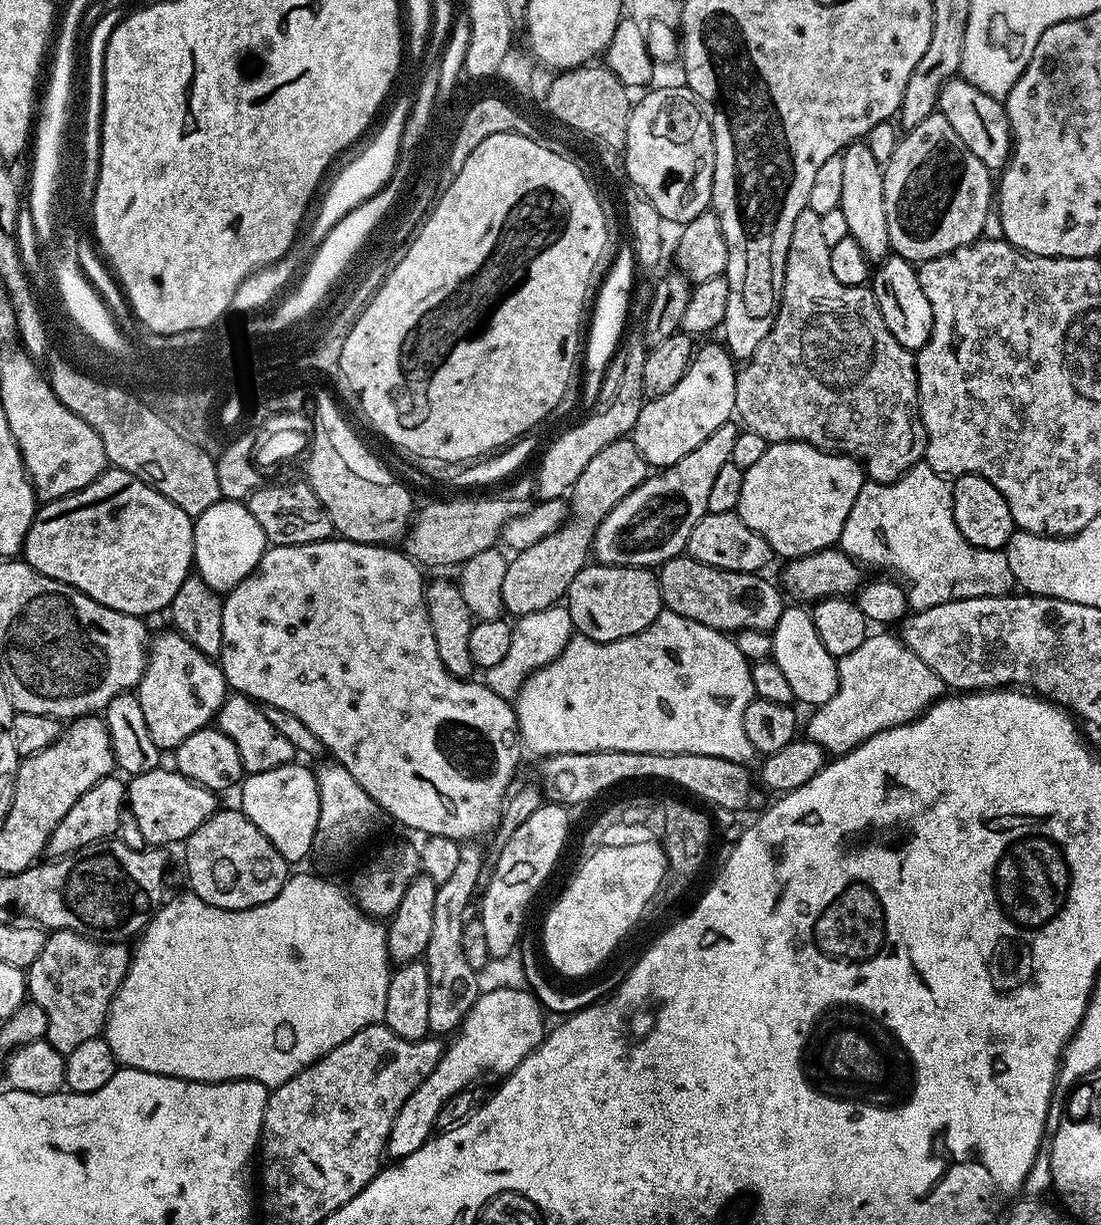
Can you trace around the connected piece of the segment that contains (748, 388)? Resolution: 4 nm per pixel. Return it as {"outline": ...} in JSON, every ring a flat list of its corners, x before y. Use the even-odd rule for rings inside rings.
{"outline":[[808,207,802,210,802,214,798,214,798,219,794,221,794,230,790,230,790,250,786,254,784,289,780,299,780,309,774,318,774,326,770,334,762,338,751,360,737,371,734,402,736,403,735,415,739,423,747,431,762,434,762,438,766,438,769,444,797,440,819,448,822,452,839,452,841,456,853,456,855,460,863,464,867,479,878,484,889,484,902,478,914,465,924,460,924,447,928,441,928,435,920,417,920,395,916,385,916,357,909,349,902,346,902,342,898,342,898,338,894,338,894,334,890,334,890,330,886,330,882,310,878,310,878,302,874,298,871,287,846,286,838,282,838,278,834,278,834,273,830,270,830,248,826,246,826,238,822,235,822,218]]}

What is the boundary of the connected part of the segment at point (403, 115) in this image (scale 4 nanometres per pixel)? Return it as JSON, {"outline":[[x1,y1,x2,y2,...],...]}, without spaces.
{"outline":[[406,94,397,96,386,120,383,122,380,130,365,143,365,146,358,157,354,158,341,170,331,181,324,191,324,195,319,201,317,210,313,215,305,231,305,246,308,251,315,251,323,242,324,238,330,232,331,228,348,214,352,209,357,208,365,200,370,199,378,191,383,189,390,180,395,166,400,156,400,146,403,130,408,118,413,111,413,97]]}

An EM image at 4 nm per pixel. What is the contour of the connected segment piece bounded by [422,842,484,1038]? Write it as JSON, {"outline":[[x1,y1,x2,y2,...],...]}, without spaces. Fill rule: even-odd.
{"outline":[[461,843,458,867,455,868,454,874,445,884,436,885,430,946,426,946,422,959,430,978,428,1031,440,1038,447,1037,459,1029,460,1023,466,1018,466,1014,470,1014,474,1002,481,994,476,976,477,969,472,968,470,962,466,962,466,953,462,950,462,934,465,919,469,915,468,907,471,904,473,907,474,897,478,892,476,879,481,873,483,856,484,848,479,843]]}

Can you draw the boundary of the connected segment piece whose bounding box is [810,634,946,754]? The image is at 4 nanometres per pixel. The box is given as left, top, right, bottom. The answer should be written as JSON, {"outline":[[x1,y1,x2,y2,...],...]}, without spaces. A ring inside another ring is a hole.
{"outline":[[869,634,858,650,839,657,838,690,830,702,813,711,810,738,821,744,825,753,849,752,882,730,916,720,945,692,942,678,909,650,899,635]]}

